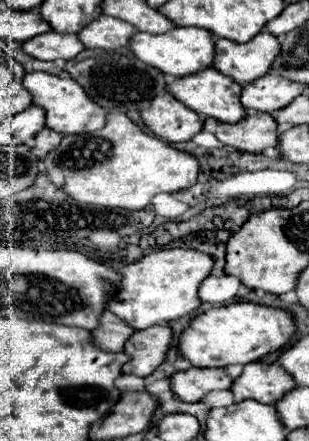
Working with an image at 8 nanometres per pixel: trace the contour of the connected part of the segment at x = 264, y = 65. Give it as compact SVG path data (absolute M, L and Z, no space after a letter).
M261 30L247 44L233 44L225 38L215 38L215 58L213 66L231 76L237 84L245 86L267 74L273 58L279 54L279 42L267 30Z

